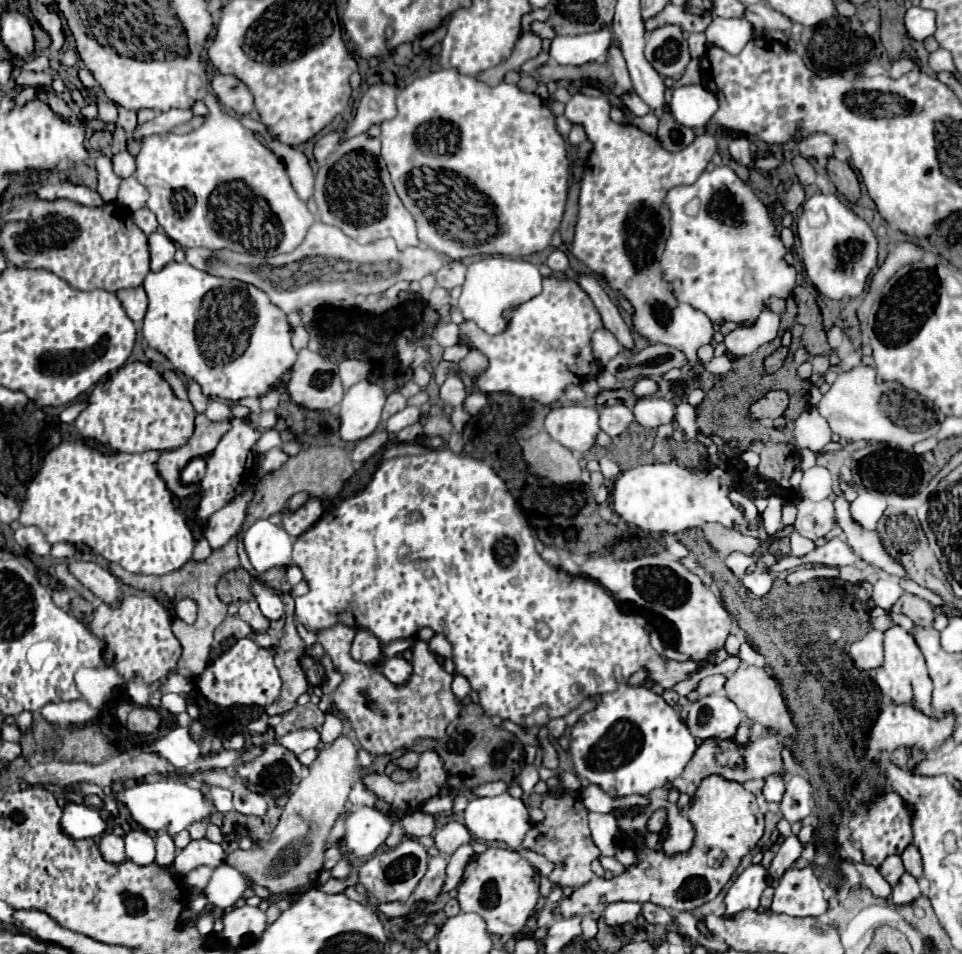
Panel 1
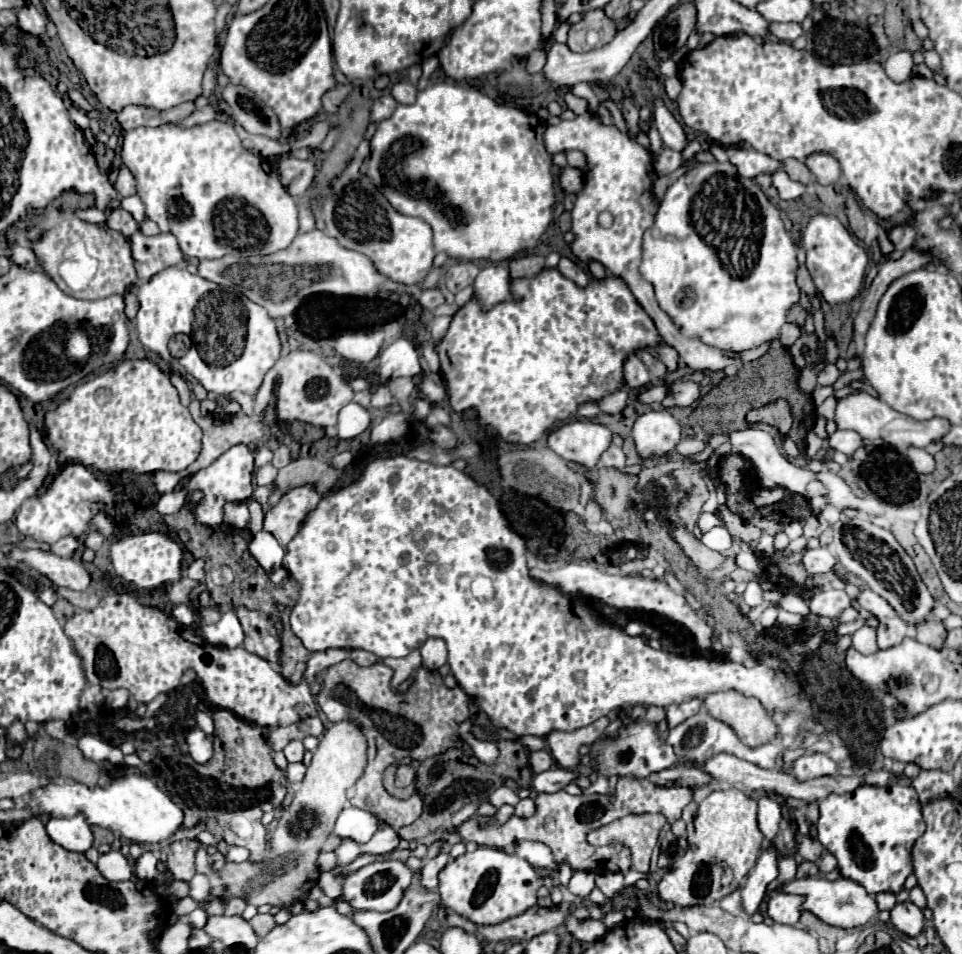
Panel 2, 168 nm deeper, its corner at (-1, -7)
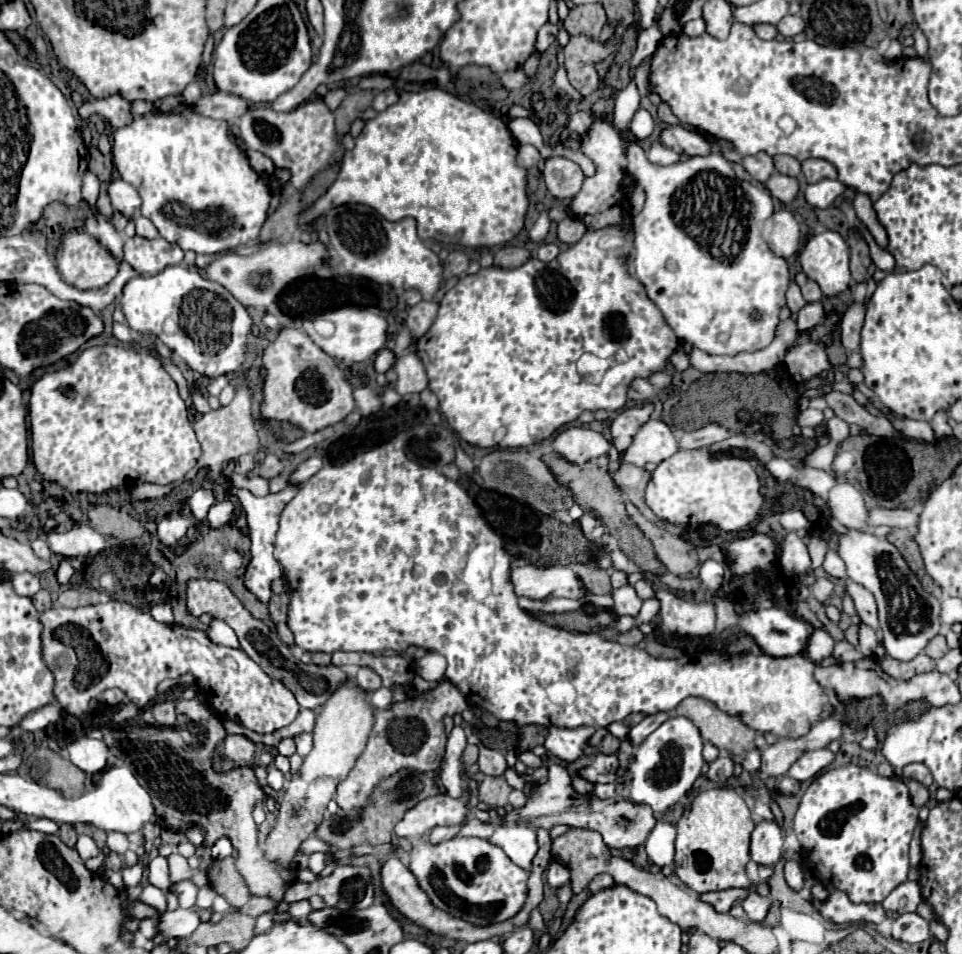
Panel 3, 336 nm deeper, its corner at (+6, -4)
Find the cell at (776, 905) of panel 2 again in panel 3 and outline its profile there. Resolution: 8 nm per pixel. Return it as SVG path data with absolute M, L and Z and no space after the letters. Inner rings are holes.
M749 891L747 897L739 903L745 911L745 917L749 921L763 921L765 915L769 913L769 907L771 907L771 901L763 895L759 895L757 891Z

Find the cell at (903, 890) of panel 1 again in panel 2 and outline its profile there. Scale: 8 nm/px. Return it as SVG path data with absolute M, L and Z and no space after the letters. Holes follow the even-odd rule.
M896 902L894 910L890 910L890 922L908 936L918 936L924 928L924 914L914 906L914 902Z

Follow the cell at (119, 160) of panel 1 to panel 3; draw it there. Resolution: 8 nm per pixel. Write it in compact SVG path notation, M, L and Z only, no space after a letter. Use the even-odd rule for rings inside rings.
M121 177L111 179L109 183L109 197L111 197L111 205L115 211L119 211L125 217L135 217L139 213L141 207L141 199L139 193L133 185L125 183Z

